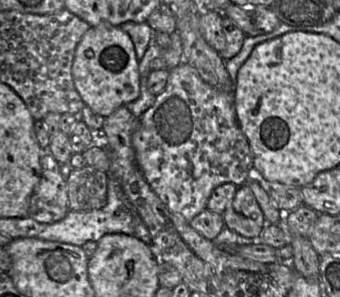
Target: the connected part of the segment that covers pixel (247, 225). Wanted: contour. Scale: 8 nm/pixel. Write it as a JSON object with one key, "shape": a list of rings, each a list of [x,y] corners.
{"shape":[[[247,185],[238,187],[222,216],[225,227],[253,239],[260,237],[267,224],[254,194]]]}

